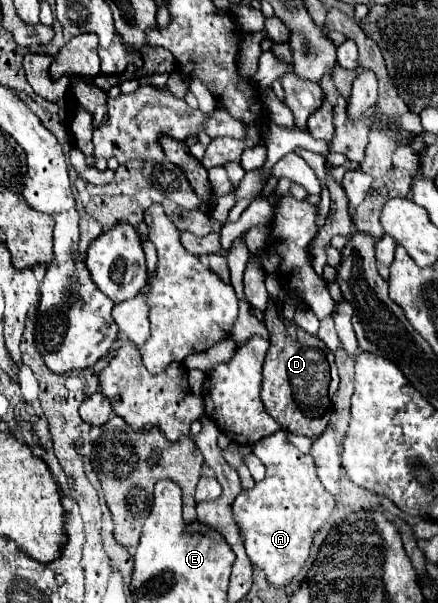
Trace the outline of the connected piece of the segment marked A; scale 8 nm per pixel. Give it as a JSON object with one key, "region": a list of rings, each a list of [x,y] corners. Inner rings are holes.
{"region":[[[279,430],[273,436],[267,436],[267,438],[259,440],[253,446],[253,454],[265,464],[267,476],[265,476],[263,482],[257,482],[253,490],[245,490],[243,494],[237,496],[237,500],[233,504],[233,514],[235,514],[237,524],[241,526],[249,560],[265,570],[267,580],[271,584],[285,586],[299,574],[301,566],[305,564],[305,560],[309,556],[309,546],[313,542],[313,536],[325,524],[327,514],[331,514],[331,510],[335,508],[335,502],[333,502],[333,496],[321,486],[321,482],[317,478],[313,456],[297,450],[289,442],[285,430]]]}

